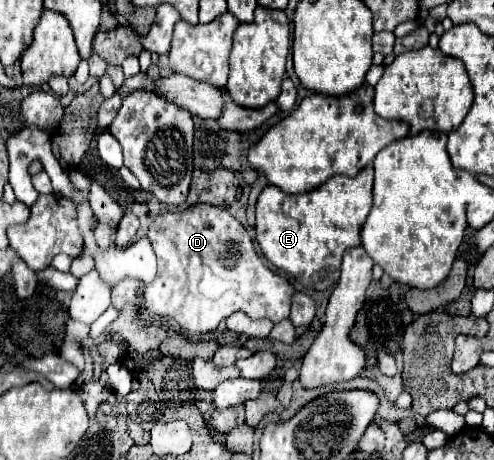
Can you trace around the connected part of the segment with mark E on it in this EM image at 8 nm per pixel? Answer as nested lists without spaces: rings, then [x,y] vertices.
[[[368,164],[358,176],[332,176],[322,186],[306,194],[286,194],[276,186],[266,186],[256,204],[256,238],[264,256],[280,270],[292,274],[306,288],[326,290],[338,282],[342,256],[348,248],[360,244],[360,228],[372,208],[374,168]]]

